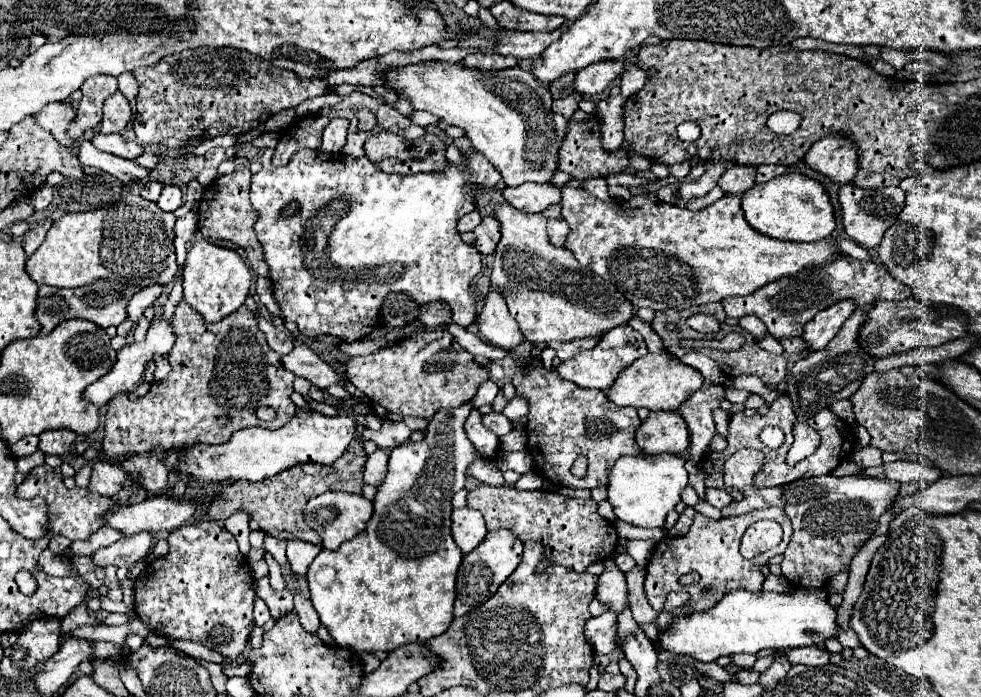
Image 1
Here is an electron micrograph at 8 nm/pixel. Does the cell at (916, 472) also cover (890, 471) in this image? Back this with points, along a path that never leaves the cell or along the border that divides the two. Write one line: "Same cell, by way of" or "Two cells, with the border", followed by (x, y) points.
Same cell, by way of (903, 473)

